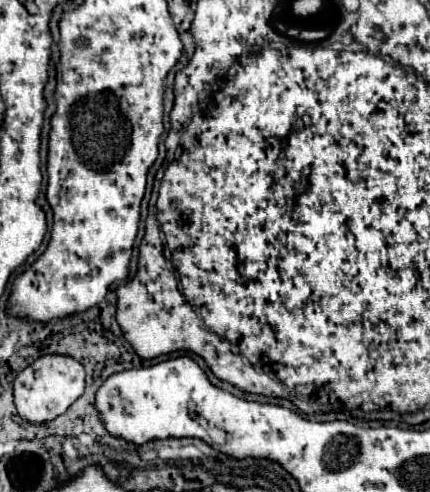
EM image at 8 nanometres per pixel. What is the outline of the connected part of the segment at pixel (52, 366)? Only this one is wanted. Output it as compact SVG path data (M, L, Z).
M43 355L25 367L13 383L13 397L19 415L29 423L47 423L63 415L67 407L83 395L85 369L67 355Z

